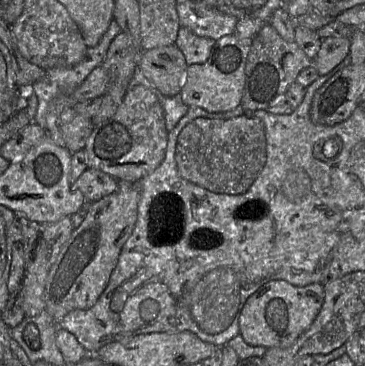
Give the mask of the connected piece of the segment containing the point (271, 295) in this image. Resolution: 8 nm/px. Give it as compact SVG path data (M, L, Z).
M284 280L269 281L246 300L239 317L239 334L252 346L289 347L311 326L323 302L323 284L299 287Z

